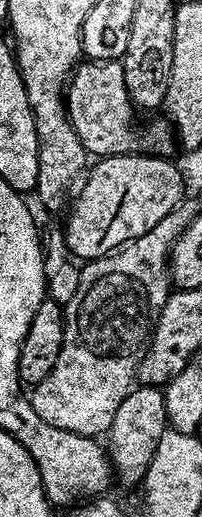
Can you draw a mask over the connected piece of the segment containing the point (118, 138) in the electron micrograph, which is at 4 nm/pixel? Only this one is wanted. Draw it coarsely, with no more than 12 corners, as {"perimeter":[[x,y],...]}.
{"perimeter":[[117,59],[74,68],[65,93],[91,156],[173,156],[169,118],[134,120]]}

